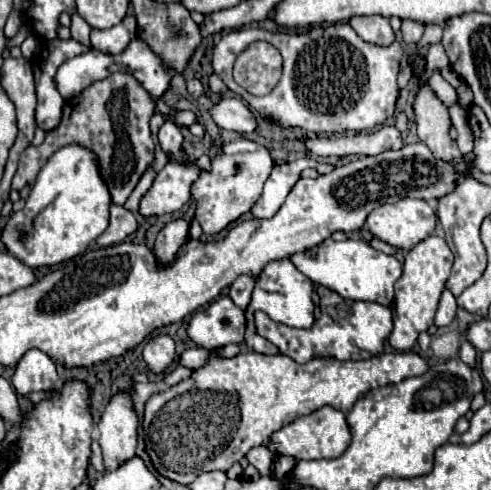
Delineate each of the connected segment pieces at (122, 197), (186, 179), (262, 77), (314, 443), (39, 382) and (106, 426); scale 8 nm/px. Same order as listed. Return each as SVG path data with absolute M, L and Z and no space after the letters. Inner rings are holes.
M116 72L104 80L90 84L84 92L80 92L78 96L70 98L64 104L62 122L52 132L46 132L46 140L40 146L28 146L22 152L18 172L12 180L12 188L22 190L26 184L32 184L40 168L48 162L48 158L56 150L72 142L78 142L96 152L100 160L102 176L112 194L112 202L124 204L132 194L132 190L136 188L144 170L154 160L154 142L148 128L148 120L152 118L154 110L156 110L156 100L142 88L142 84L134 76ZM116 144L118 144L118 162L112 162Z
M168 162L140 202L140 214L160 216L180 210L192 198L192 186L202 168L196 162Z
M270 42L250 44L234 62L234 78L250 92L268 94L280 80L282 56Z
M324 406L308 416L300 416L292 424L276 432L272 436L270 450L274 454L290 454L296 460L320 460L320 458L340 458L350 446L350 442L352 442L352 434L346 422L346 414L332 406Z
M28 350L14 370L12 384L20 396L28 396L30 392L50 390L58 380L56 364L40 350Z
M126 392L114 394L98 422L100 446L104 454L104 474L116 472L124 462L134 458L138 440L138 418Z

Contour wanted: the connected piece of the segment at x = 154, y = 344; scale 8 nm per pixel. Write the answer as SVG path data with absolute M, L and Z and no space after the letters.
M166 334L152 338L144 346L144 362L154 374L164 374L174 364L174 360L176 360L176 346L174 340Z

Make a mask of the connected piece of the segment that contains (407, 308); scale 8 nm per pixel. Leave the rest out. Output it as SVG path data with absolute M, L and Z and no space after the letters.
M438 234L422 240L408 252L404 260L404 272L394 284L396 298L394 298L394 308L392 308L394 312L394 330L390 334L392 348L400 352L412 350L412 346L418 340L418 334L428 330L428 326L434 322L438 300L450 276L450 268L452 268L452 252L446 246L444 238Z

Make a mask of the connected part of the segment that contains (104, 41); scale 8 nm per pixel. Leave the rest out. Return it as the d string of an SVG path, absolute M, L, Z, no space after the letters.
M126 20L118 26L112 26L108 30L92 30L90 32L90 42L92 42L92 48L98 50L98 52L104 52L104 54L120 54L128 42L132 40L136 32L136 24L134 20Z

